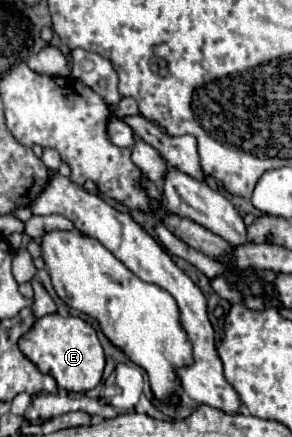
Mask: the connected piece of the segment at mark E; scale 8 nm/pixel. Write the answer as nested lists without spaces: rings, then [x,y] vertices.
[[[49,314],[35,320],[33,328],[19,340],[19,348],[43,374],[53,376],[57,380],[57,386],[63,390],[87,392],[93,390],[103,378],[103,346],[99,344],[93,326],[77,316],[63,318],[59,314]]]

